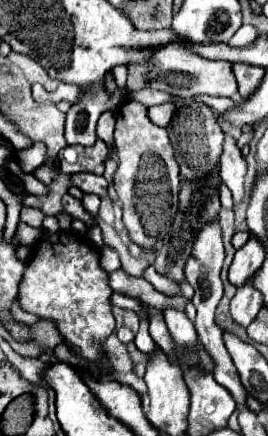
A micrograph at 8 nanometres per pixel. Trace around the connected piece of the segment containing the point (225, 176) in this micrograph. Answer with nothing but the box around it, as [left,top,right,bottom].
[220,135,246,209]

